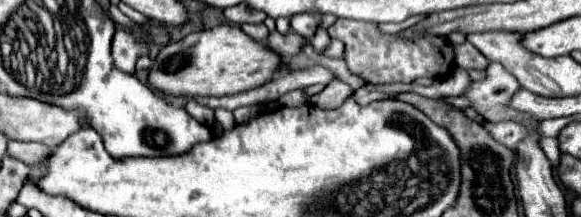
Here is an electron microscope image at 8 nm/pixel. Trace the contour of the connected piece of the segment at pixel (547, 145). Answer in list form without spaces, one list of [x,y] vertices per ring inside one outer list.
[[[542,138],[540,140],[540,148],[544,150],[546,158],[550,160],[550,164],[556,168],[560,164],[560,150],[558,150],[558,140],[556,138]]]

